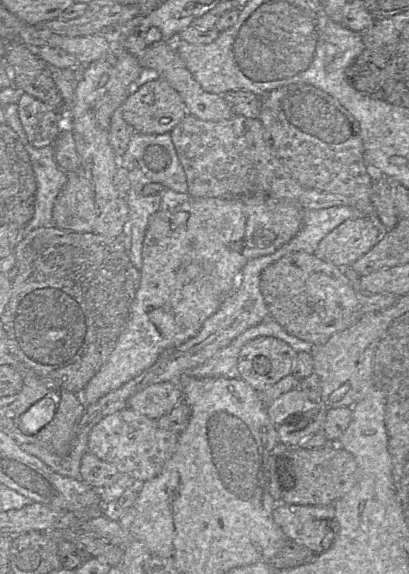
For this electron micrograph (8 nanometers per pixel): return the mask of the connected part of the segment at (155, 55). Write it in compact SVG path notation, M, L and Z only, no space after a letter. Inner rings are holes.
M159 41L146 46L137 55L137 60L143 70L155 71L160 78L166 80L179 93L190 115L211 122L227 120L235 115L222 95L205 91L194 79L178 54L175 41Z

